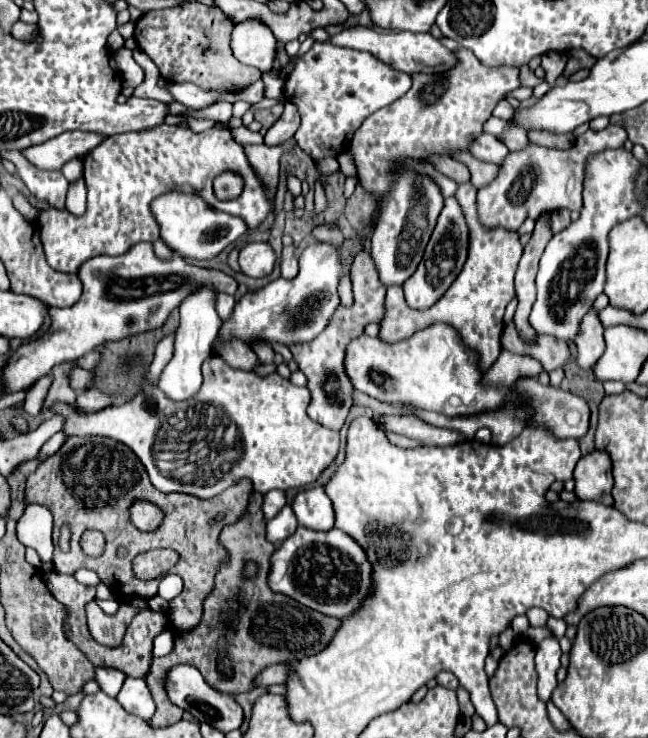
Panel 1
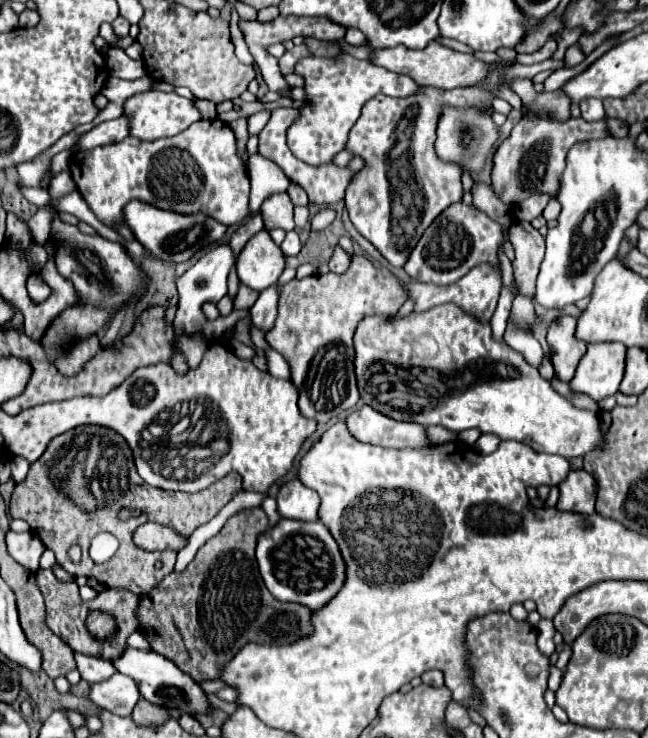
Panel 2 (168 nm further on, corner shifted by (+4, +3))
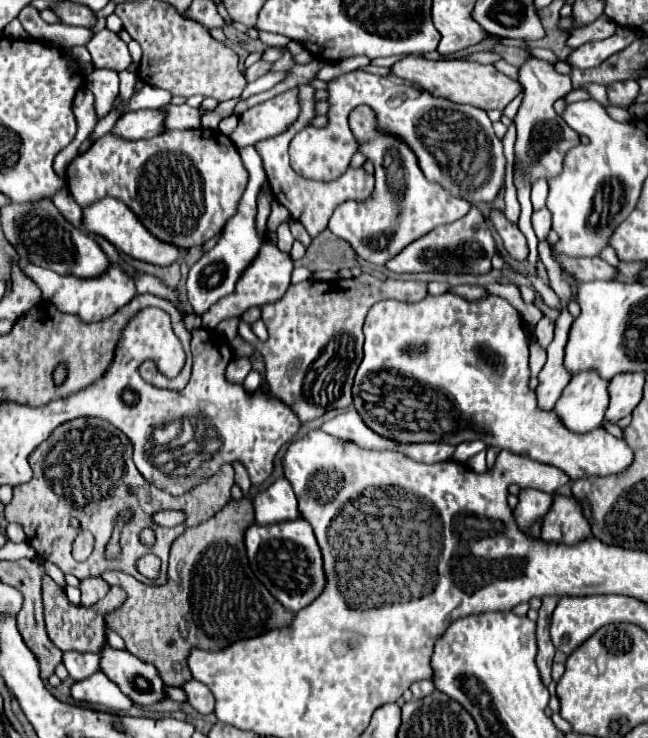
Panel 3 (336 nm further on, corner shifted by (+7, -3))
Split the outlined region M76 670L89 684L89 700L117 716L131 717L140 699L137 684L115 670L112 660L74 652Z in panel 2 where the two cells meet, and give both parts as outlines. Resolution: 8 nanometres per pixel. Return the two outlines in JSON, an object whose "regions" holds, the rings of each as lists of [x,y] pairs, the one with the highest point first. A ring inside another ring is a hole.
{"regions":[[[[74,652],[74,659],[76,670],[88,684],[103,682],[103,680],[111,678],[117,672],[112,660],[106,660],[100,656],[88,656],[88,654]]],[[[115,672],[111,678],[89,684],[89,700],[117,716],[131,717],[135,704],[140,699],[137,684],[129,676]]]]}

